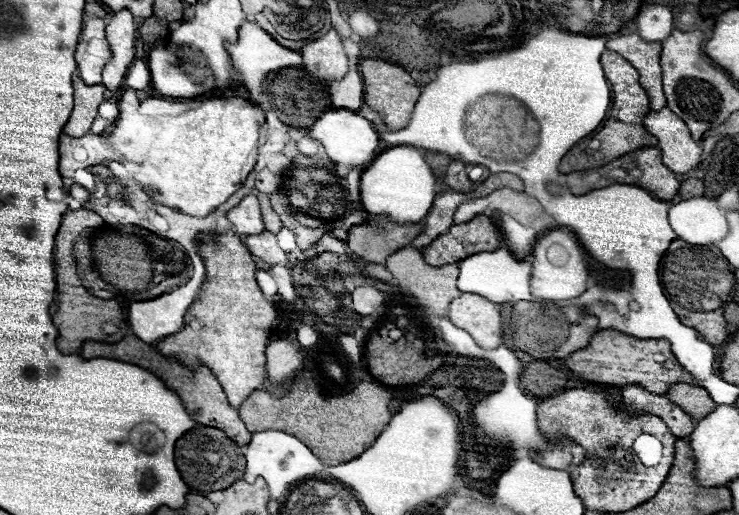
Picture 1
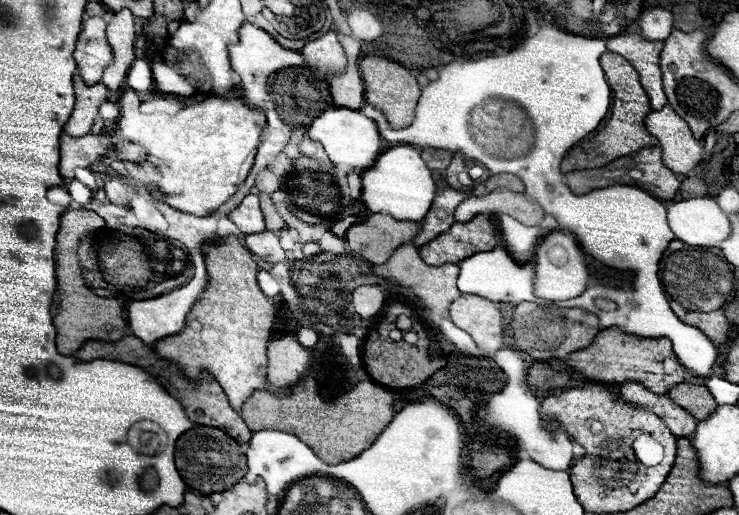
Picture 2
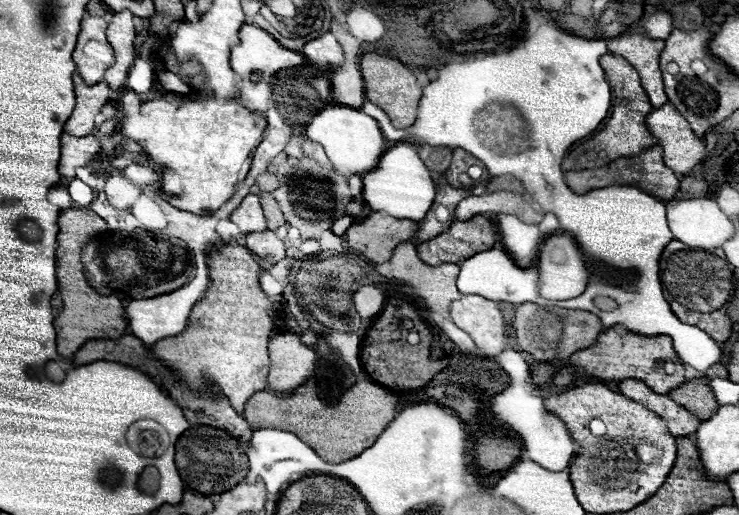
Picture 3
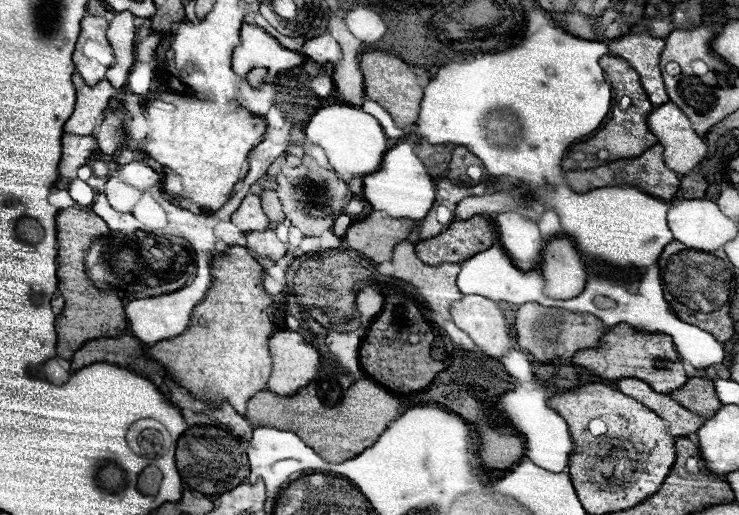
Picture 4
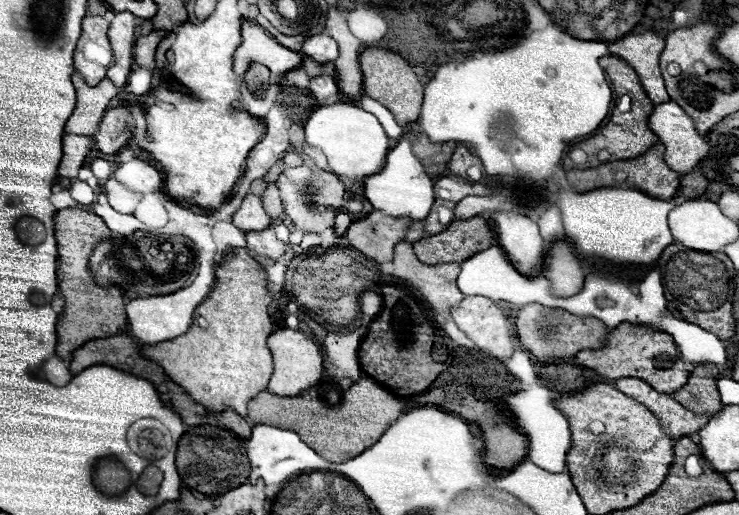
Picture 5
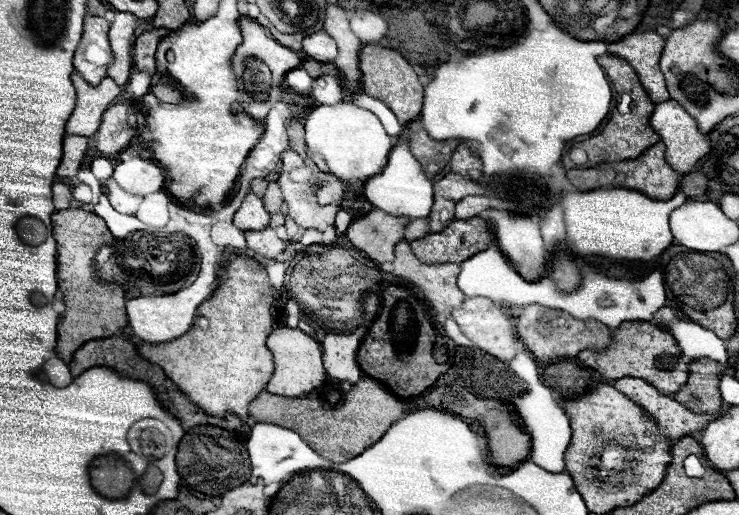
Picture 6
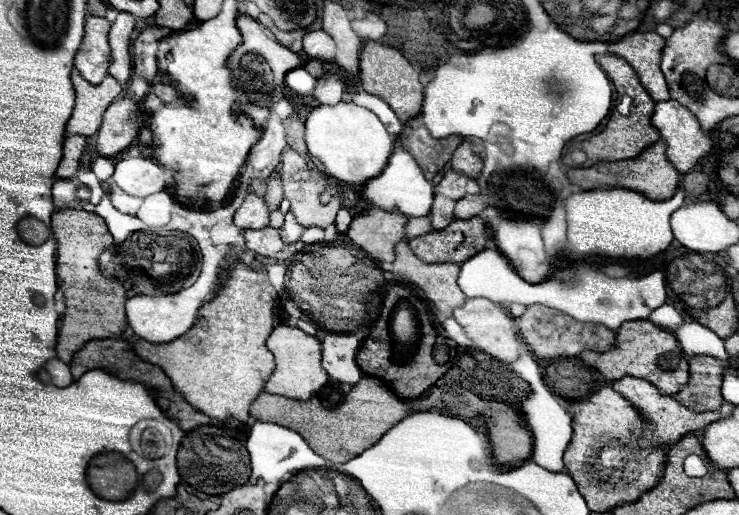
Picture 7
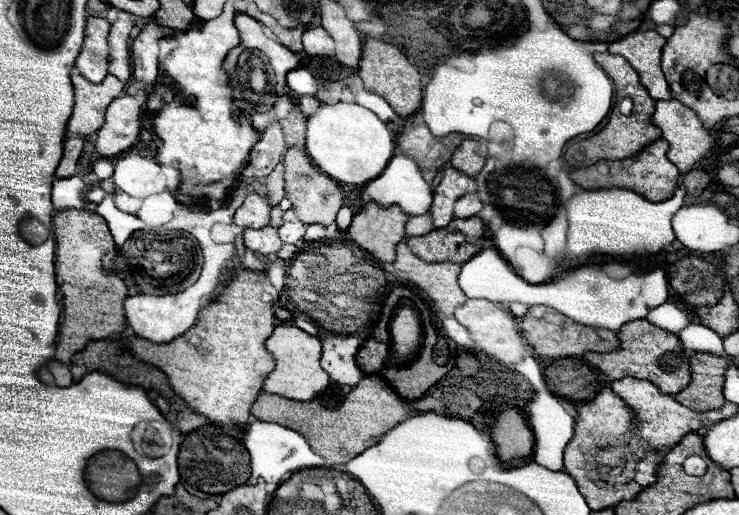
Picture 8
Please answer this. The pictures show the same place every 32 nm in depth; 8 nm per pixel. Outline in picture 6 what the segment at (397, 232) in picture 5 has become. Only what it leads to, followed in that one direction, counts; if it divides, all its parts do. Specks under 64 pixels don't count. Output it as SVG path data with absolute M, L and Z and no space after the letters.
M372 208L362 218L352 220L346 236L356 248L364 250L370 258L382 264L394 260L394 246L404 238L406 224L406 216L392 216Z

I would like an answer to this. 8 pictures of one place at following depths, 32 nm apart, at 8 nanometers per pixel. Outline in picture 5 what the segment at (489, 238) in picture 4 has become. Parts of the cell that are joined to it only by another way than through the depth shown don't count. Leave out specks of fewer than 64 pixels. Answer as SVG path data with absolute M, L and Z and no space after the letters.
M480 216L470 220L454 220L450 226L434 236L422 238L412 244L420 262L428 265L437 263L461 263L470 256L490 248L494 234L488 222Z

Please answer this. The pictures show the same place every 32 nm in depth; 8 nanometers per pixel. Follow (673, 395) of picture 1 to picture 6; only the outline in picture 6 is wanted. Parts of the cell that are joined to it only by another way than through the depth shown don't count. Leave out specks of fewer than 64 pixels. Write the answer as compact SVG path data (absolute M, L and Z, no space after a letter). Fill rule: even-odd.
M698 360L692 362L690 368L690 378L674 394L674 398L690 408L692 412L718 412L722 406L722 396L720 396L720 378L722 378L722 366L718 362L710 360ZM704 372L718 372L718 374L704 374Z

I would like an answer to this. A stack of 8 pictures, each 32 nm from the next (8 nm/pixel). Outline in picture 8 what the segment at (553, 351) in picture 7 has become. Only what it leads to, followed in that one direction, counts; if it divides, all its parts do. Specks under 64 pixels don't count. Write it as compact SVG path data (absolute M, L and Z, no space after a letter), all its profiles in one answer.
M534 306L530 312L522 316L520 322L524 338L530 342L530 346L536 350L538 356L544 358L558 358L558 356L582 356L586 352L614 352L620 346L620 340L616 332L602 330L602 328L590 328L580 326L572 322L570 318L564 318L560 312L544 306Z

